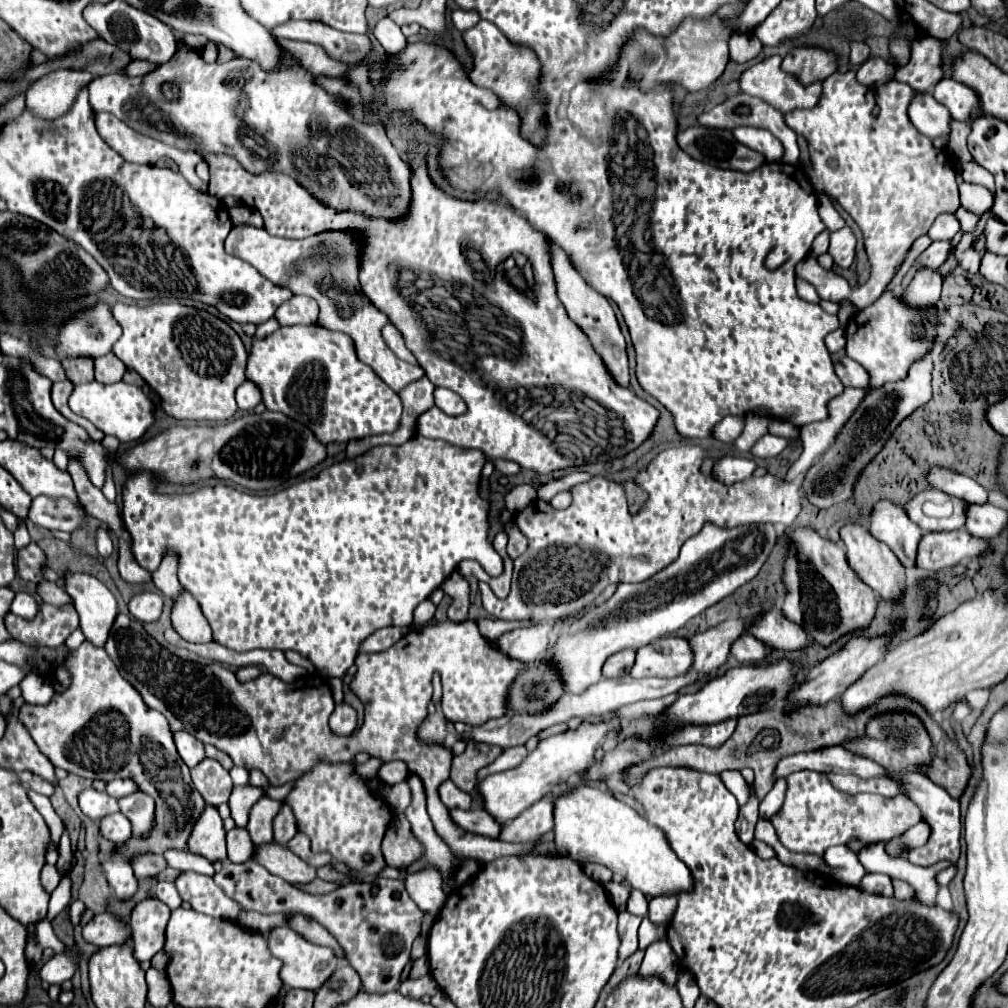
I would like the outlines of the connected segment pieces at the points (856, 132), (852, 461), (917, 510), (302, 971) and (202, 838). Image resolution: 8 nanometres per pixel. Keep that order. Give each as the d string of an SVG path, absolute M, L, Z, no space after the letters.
M849 71L849 73L833 73L833 75L829 75L829 77L823 81L823 93L821 93L821 97L819 97L819 103L817 103L813 109L795 109L795 111L791 111L791 113L785 115L785 123L787 123L797 135L803 135L803 137L807 139L807 143L809 143L811 165L806 167L809 181L813 183L813 187L817 189L817 193L825 193L827 197L835 199L835 201L853 217L853 221L859 225L859 229L861 229L861 233L863 233L865 249L867 249L869 259L871 259L871 277L869 277L869 281L867 281L865 285L861 285L859 289L853 289L853 291L849 291L851 287L849 287L849 283L847 283L841 275L835 275L833 271L823 269L823 267L817 263L817 259L811 257L811 255L805 257L805 259L797 265L797 269L795 269L795 271L797 271L797 277L803 277L805 281L811 283L821 299L835 302L840 302L841 300L849 301L849 303L857 305L859 309L871 305L871 303L883 293L883 289L887 287L887 283L893 279L897 267L903 263L903 259L905 259L905 255L907 255L911 243L913 243L919 235L925 235L925 233L929 231L929 227L931 227L931 223L935 221L935 217L937 217L939 213L955 213L955 209L959 207L959 191L957 191L957 183L955 183L955 175L957 175L957 173L955 173L955 169L953 169L953 165L951 165L953 155L951 155L951 153L939 155L939 151L935 149L933 141L931 141L929 137L923 137L923 133L919 133L919 131L911 125L911 121L907 121L907 123L909 123L909 131L907 131L907 123L905 123L905 131L887 131L887 127L883 125L883 121L875 121L875 117L877 117L877 115L873 115L875 105L877 105L877 101L875 101L875 89L861 85L861 83L855 79L855 73Z
M927 353L927 357L921 357L921 361L915 361L915 365L911 365L903 381L895 381L879 389L871 389L869 373L857 361L841 357L835 363L837 377L843 381L845 387L867 389L867 397L863 397L859 409L855 409L853 417L847 421L847 425L843 425L833 445L805 473L805 479L801 483L801 497L819 509L827 509L835 503L843 503L851 499L859 473L875 459L875 455L883 449L883 443L889 441L891 433L899 427L899 423L905 417L909 417L917 407L925 405L931 399L931 371L933 371L933 357L931 353Z
M937 489L917 493L905 511L921 531L955 531L965 525L965 503L959 497L951 497Z
M287 925L277 927L275 931L271 931L267 935L267 943L271 953L281 959L285 965L281 969L281 979L287 987L293 989L307 989L307 991L317 991L319 985L323 985L323 981L327 981L327 977L331 977L331 973L337 969L339 965L339 957L335 955L333 949L329 947L321 947L321 945L313 945L309 941L305 941L299 933L295 933L293 929L287 929Z
M205 807L203 815L195 823L193 833L189 837L189 851L209 859L211 863L227 861L223 819L219 817L215 807Z

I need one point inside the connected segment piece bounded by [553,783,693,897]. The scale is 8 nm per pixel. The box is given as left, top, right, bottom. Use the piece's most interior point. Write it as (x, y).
(592, 826)

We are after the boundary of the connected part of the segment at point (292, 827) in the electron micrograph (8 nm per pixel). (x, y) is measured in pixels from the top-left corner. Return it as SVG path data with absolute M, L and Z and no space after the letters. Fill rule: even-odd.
M285 801L281 805L281 811L277 813L277 817L273 819L273 833L275 842L282 845L291 841L291 837L295 837L295 833L297 833L295 815Z

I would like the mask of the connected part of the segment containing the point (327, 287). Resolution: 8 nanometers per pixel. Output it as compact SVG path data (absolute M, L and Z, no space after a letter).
M237 225L231 229L225 251L251 263L265 279L279 287L291 289L293 295L307 295L313 297L319 307L319 323L329 331L347 333L353 343L357 357L367 363L395 393L401 387L401 373L385 371L389 367L387 361L387 345L381 341L381 327L389 323L389 319L375 309L371 303L365 301L359 289L359 253L357 243L347 237L347 233L321 233L309 239L289 239L269 235L265 229L258 229L250 225Z

